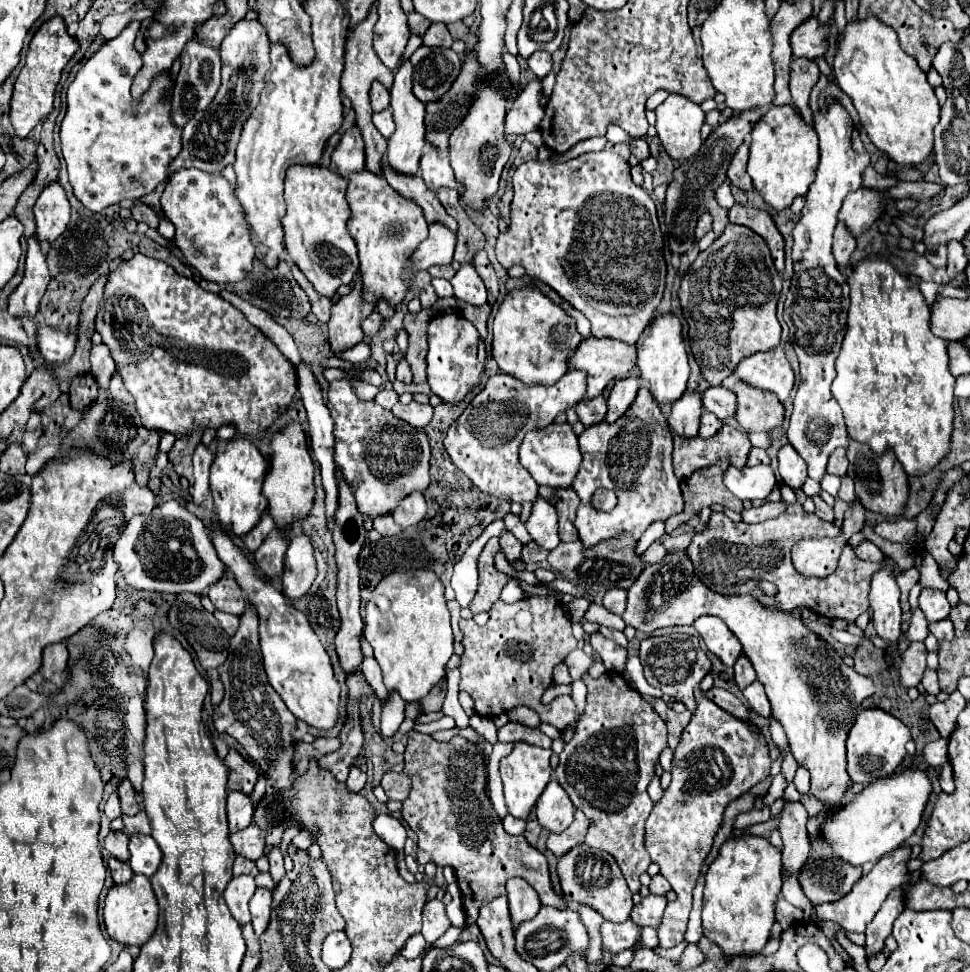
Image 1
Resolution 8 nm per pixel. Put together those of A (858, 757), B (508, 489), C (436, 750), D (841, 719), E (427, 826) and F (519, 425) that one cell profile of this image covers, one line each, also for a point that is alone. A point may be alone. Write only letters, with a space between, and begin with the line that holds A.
A
B F
C E
D

